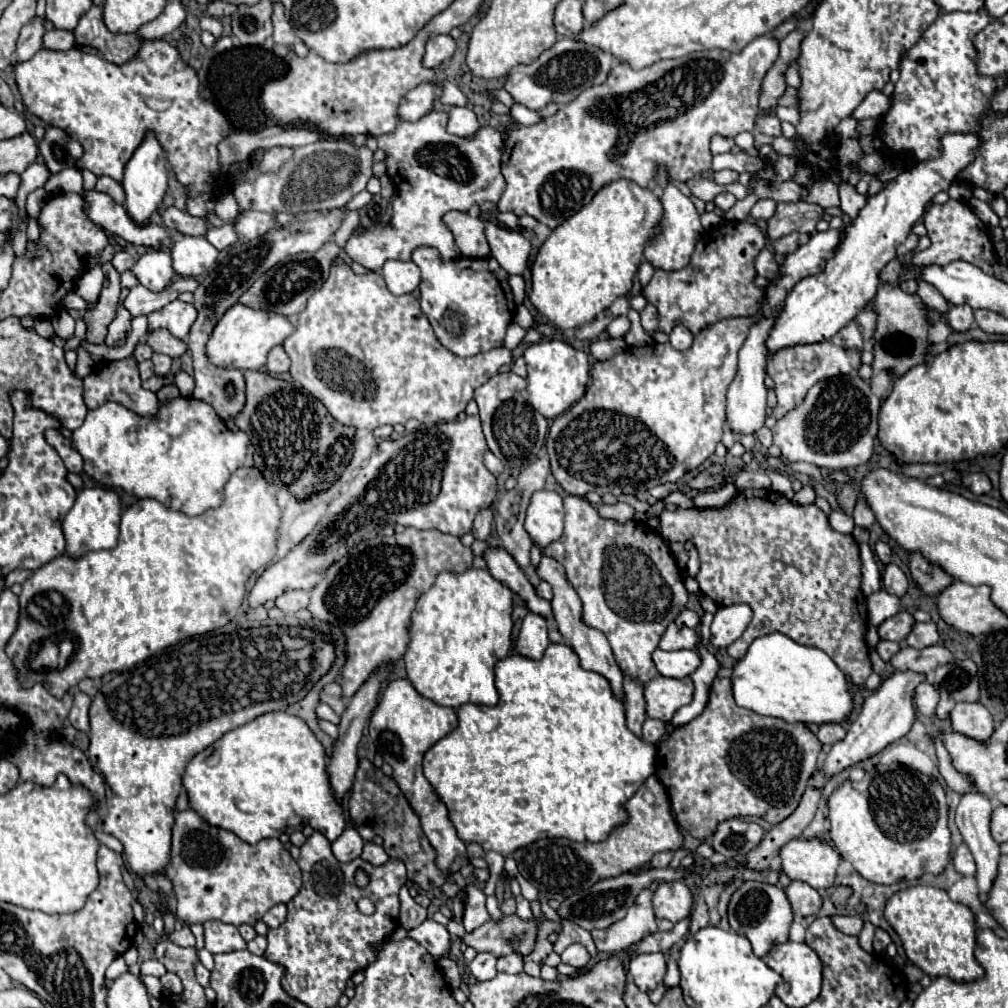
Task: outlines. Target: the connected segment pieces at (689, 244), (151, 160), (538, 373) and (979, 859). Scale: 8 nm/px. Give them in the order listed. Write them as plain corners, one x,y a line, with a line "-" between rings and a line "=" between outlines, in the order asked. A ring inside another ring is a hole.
670,183
662,197
660,197
662,205
664,205
664,219
662,219
662,231
660,235
656,235
644,251
644,257
648,263
652,263
652,267
656,269
664,269
664,271
678,271
684,269
690,263
690,255
693,254
695,245
702,238
703,227
700,222
700,215
694,207
694,203
690,201
688,195
684,195
674,183
=
152,131
146,133
144,141
140,143
140,147
134,151
134,155
130,157
130,161
126,163
124,169
124,179
122,179
122,187
126,191
126,211
128,215
140,223
146,225
150,223
150,219
154,217
154,213
162,207
162,197
166,193
168,187
168,171
166,171
166,159
164,159
164,149
158,143
156,135
=
544,339
540,343
530,345
524,353
524,359
528,365
528,387
522,395
526,403
532,405
534,411
542,413
546,419
562,415
584,395
590,373
588,355
584,351
578,351
568,343
556,339
=
978,791
976,793
964,793
962,801
956,809
956,825
958,825
966,845
970,847
974,859
976,859
976,867
978,867
976,881
978,881
978,889
980,889
980,901
984,901
984,893
990,893
994,879
998,875
1000,851
998,851
998,843
990,835
990,815
992,815
992,803

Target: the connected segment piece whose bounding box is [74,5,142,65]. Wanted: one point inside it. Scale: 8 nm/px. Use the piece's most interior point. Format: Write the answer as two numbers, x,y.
91,34

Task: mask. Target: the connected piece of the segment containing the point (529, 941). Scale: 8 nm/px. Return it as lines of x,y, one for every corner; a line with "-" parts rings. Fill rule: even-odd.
504,915
500,921
488,921
472,933
464,935
464,943
476,951
486,951
498,957
518,953
530,955
538,937
538,921
520,919
518,915

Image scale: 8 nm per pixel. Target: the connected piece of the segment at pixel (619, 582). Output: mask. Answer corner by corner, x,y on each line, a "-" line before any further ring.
574,495
564,499
564,509
564,533
544,549
544,555
564,565
570,585
582,599
586,625
606,635
618,667
648,683
658,675
650,657
652,649
688,601
680,569
666,541
646,523
620,525
602,519
584,497

